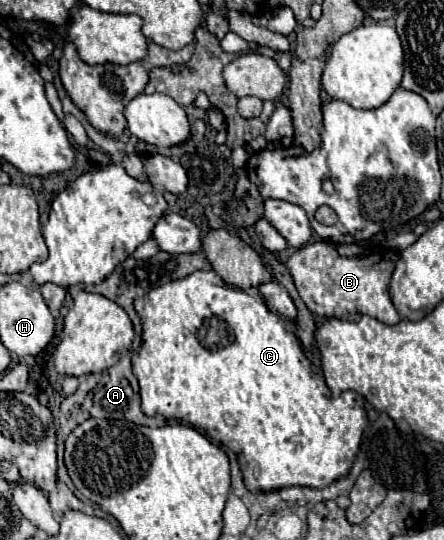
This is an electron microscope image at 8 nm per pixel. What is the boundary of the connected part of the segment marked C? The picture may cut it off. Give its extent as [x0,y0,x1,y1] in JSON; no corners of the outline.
[132,271,366,493]

